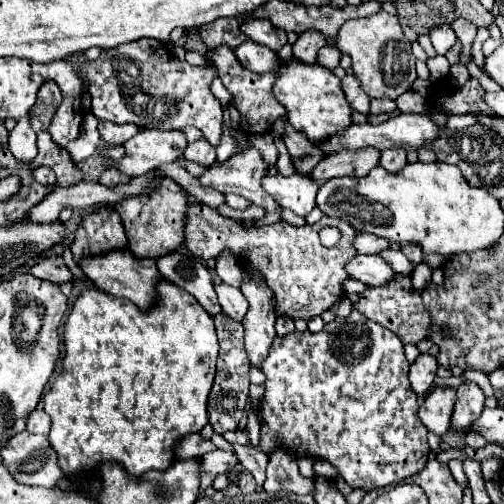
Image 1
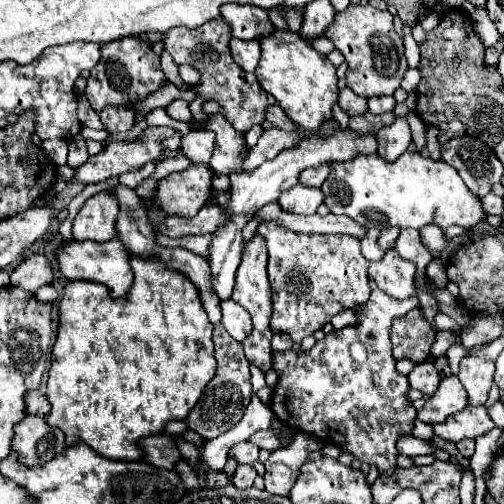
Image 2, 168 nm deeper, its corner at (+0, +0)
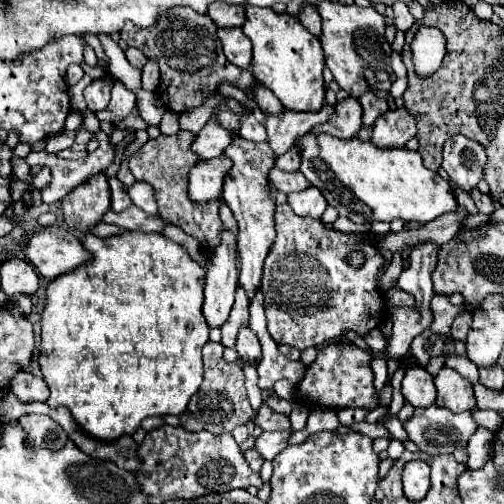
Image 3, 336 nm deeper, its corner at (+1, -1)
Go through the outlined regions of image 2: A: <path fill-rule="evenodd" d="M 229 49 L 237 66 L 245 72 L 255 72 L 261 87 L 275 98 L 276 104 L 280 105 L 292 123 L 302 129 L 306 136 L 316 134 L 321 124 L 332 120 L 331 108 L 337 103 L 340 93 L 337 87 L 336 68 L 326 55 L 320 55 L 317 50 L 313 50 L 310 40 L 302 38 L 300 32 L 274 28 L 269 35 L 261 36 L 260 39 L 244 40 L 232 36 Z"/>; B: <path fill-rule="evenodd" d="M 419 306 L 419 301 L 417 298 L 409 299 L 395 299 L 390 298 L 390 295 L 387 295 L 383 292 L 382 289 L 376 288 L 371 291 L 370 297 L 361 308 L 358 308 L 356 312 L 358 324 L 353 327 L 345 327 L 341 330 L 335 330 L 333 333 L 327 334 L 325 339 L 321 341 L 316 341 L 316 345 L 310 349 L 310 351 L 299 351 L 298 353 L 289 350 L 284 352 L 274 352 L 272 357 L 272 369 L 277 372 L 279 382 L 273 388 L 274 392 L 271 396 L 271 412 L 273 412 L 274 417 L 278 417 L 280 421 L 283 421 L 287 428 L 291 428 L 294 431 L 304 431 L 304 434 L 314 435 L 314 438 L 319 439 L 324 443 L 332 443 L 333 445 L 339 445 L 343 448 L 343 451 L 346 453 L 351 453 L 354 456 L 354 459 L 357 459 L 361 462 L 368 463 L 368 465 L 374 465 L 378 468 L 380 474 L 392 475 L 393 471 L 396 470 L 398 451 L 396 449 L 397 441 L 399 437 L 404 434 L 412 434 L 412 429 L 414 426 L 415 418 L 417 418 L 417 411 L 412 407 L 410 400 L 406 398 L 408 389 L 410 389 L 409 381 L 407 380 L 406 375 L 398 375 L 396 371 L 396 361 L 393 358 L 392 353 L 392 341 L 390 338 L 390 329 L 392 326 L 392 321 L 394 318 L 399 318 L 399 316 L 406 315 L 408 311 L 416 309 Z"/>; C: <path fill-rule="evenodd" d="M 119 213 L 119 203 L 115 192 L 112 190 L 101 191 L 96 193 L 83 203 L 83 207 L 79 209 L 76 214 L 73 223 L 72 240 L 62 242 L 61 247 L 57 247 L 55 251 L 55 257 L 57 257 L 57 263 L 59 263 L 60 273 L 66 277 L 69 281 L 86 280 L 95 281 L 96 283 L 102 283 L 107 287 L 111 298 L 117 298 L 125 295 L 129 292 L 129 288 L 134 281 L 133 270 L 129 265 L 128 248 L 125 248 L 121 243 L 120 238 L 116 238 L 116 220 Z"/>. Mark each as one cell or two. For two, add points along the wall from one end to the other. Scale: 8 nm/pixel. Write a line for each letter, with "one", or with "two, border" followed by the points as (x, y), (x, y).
A: two, border (258, 39), (260, 54), (254, 71)
B: one
C: two, border (115, 238), (113, 237), (102, 242), (89, 239), (72, 240)

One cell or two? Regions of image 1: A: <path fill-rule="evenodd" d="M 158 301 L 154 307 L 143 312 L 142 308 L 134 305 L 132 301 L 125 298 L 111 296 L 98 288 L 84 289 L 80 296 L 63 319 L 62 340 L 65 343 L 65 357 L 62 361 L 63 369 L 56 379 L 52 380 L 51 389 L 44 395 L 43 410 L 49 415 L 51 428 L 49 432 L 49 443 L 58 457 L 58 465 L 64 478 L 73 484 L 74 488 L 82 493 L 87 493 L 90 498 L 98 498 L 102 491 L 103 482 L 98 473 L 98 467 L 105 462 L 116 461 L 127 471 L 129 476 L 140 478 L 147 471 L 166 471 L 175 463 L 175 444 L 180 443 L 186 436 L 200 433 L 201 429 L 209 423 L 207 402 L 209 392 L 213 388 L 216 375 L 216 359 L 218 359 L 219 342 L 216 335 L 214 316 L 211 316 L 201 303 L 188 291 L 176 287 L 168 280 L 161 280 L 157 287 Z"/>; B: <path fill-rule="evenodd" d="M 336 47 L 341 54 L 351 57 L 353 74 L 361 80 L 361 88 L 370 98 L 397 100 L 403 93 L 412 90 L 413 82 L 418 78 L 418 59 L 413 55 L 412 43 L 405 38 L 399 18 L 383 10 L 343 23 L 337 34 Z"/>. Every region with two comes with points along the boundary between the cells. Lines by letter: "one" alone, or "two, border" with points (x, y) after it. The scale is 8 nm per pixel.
A: one
B: one

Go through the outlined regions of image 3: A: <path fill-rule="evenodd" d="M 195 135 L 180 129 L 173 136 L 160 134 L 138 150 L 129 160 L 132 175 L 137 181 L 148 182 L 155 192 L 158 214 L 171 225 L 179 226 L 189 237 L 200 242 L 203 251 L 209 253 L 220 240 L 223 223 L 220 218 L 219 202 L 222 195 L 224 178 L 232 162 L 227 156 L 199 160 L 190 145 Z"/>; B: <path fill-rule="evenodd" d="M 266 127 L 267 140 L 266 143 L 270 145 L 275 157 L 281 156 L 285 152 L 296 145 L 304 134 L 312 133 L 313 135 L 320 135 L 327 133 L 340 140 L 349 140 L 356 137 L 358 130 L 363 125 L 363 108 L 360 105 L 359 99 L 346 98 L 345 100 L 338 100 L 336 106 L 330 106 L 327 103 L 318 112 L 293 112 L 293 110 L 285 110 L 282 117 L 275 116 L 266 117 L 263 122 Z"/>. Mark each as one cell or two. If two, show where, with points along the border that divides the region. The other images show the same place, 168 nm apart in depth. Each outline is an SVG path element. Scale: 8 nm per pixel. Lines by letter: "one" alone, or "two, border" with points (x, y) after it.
A: two, border (199, 162), (187, 172), (186, 194), (193, 201), (197, 202), (218, 199)
B: two, border (333, 107), (333, 112), (324, 124), (316, 125), (311, 132)

